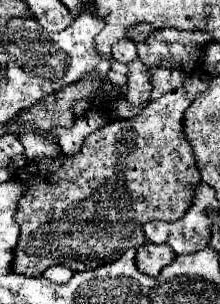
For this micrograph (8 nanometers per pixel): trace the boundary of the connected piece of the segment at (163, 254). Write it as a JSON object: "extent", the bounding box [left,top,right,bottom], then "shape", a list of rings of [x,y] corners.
{"extent":[137,244,175,276],"shape":[[[143,244],[137,250],[137,268],[147,276],[159,276],[159,272],[175,260],[175,250],[167,248],[167,244]]]}

